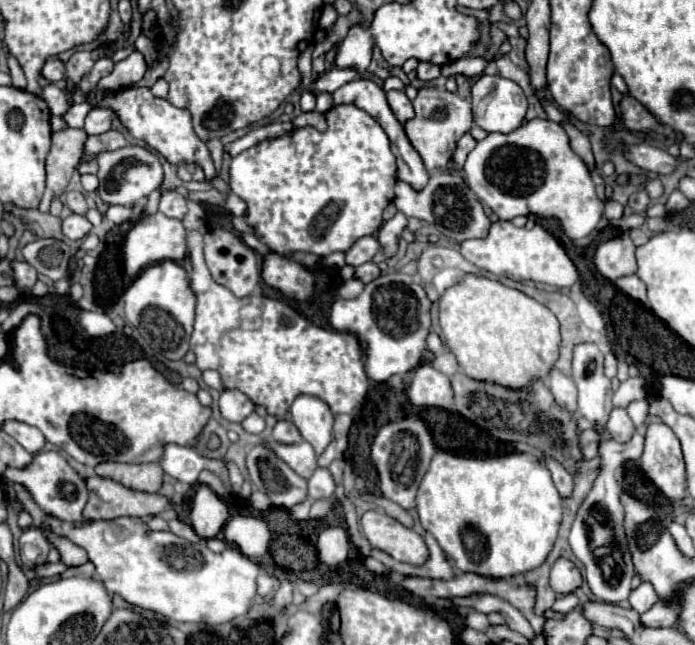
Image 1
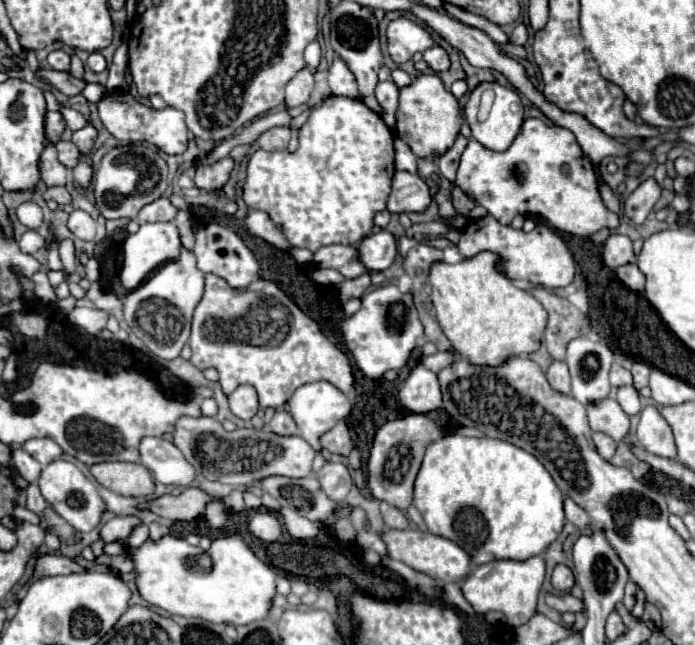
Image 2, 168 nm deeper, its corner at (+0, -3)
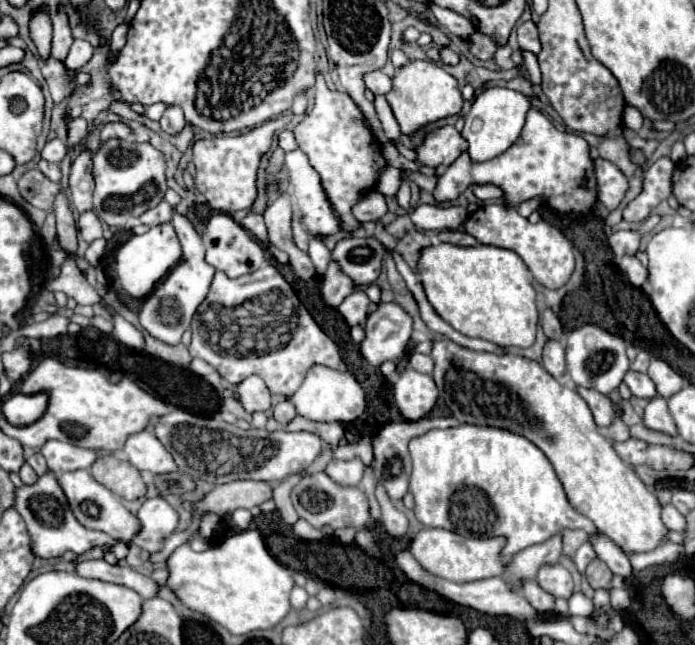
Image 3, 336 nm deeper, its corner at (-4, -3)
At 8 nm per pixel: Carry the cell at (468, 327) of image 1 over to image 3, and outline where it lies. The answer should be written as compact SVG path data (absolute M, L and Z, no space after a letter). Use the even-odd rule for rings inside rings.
M437 243L421 249L417 261L417 273L421 277L425 295L439 317L443 317L455 331L467 337L489 339L501 347L531 347L535 343L537 331L537 307L535 307L535 289L531 285L531 273L523 259L509 249L493 245L473 245L461 247L453 243Z

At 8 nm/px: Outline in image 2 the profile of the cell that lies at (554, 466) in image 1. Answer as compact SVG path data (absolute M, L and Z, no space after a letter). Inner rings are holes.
M563 495L563 505L565 505L565 517L567 517L567 521L575 523L581 533L589 533L591 519L589 519L587 511L581 509L569 495Z

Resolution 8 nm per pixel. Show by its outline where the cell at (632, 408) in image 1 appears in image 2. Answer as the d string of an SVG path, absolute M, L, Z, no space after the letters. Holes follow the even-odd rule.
M625 385L625 387L619 387L617 401L619 401L619 405L623 407L623 411L625 411L629 417L633 417L633 415L639 415L639 413L641 413L639 393L637 393L633 387L629 387L629 385Z

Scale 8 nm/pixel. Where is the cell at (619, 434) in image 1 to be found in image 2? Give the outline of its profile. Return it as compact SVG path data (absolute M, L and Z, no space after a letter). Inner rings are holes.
M603 399L597 407L587 407L589 425L593 431L601 431L615 441L621 441L629 433L629 417L621 409L621 405L613 399Z

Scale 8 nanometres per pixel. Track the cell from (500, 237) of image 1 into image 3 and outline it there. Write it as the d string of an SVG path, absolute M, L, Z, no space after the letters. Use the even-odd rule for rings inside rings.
M487 203L479 207L475 213L471 213L465 221L465 231L473 235L479 243L495 245L503 249L513 249L529 267L533 277L547 289L559 289L567 283L575 269L575 257L573 257L573 245L571 241L557 229L555 225L547 221L529 223L529 219L521 217L513 205L507 203Z

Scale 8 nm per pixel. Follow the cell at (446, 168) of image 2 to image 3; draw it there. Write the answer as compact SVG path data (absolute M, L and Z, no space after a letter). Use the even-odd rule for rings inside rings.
M443 125L431 133L425 133L423 141L415 147L417 153L415 163L421 167L439 167L439 165L447 167L465 149L467 141L463 141L461 133L453 125Z

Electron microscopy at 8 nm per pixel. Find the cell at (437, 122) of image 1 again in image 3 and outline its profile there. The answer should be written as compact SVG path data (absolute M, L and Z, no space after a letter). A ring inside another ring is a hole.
M409 61L399 67L393 77L393 89L385 95L385 99L391 105L401 131L407 135L411 135L425 123L457 115L463 107L463 97L457 79L433 61Z

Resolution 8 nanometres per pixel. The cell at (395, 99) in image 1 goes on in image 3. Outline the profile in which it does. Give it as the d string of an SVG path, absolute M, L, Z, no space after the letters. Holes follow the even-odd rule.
M379 69L365 73L363 81L365 81L365 87L373 91L373 95L385 95L391 91L391 79L383 75Z

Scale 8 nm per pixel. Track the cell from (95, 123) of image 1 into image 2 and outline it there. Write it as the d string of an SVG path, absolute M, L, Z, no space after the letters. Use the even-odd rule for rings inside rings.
M87 123L83 129L79 129L79 131L73 133L73 139L71 141L79 147L79 151L83 155L91 155L93 153L95 139L97 139L97 129L91 123Z

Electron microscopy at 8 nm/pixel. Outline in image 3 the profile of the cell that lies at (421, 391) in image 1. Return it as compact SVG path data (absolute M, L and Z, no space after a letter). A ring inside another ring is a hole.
M407 367L401 373L399 381L393 385L393 397L397 409L405 419L419 421L435 407L437 401L435 381L431 375Z

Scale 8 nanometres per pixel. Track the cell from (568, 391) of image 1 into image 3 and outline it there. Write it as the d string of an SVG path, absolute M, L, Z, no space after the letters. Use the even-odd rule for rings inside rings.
M549 339L543 347L543 367L553 375L565 375L565 349L563 343L557 339Z

